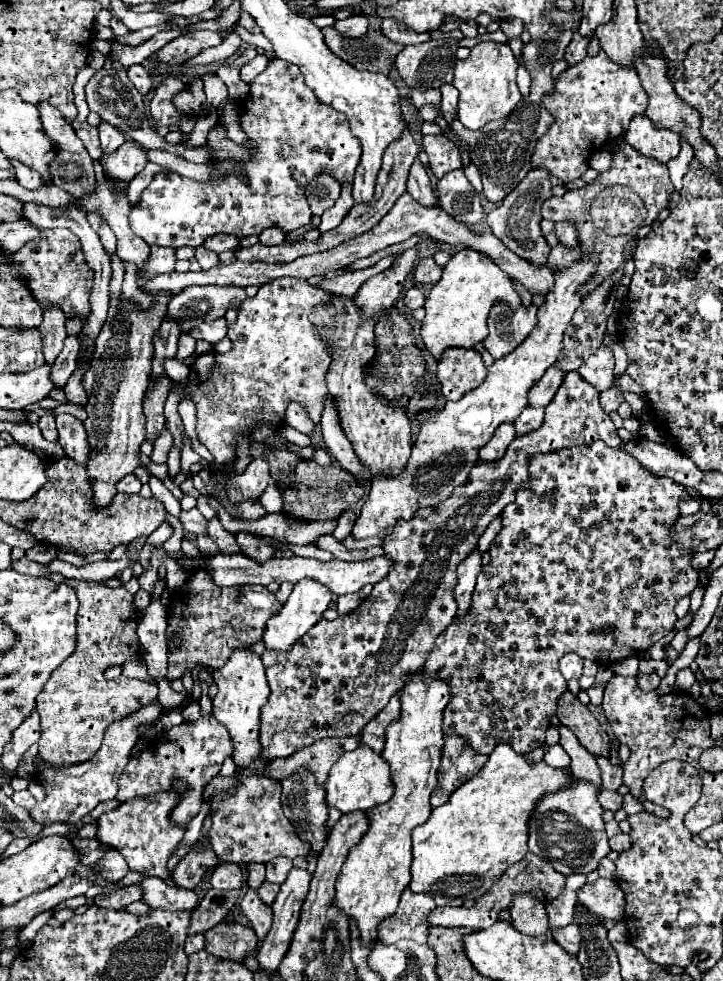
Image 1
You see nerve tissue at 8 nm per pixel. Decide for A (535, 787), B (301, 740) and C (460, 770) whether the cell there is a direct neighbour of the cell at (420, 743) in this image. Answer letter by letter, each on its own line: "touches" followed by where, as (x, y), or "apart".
A: touches (412, 846)
B: touches (409, 676)
C: touches (437, 772)

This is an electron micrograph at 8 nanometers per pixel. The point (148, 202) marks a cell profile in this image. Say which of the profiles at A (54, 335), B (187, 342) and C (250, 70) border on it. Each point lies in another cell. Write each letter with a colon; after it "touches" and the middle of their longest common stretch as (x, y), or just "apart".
A: apart
B: apart
C: touches (260, 73)

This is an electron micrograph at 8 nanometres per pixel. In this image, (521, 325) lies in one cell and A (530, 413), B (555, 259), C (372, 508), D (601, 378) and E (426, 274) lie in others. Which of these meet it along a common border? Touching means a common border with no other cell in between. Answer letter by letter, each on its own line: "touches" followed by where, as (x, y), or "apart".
A: apart
B: apart
C: touches (524, 339)
D: apart
E: apart

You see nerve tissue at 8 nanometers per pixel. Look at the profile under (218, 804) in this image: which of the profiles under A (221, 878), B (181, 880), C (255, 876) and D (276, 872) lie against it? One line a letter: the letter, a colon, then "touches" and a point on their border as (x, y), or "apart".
A: touches (230, 861)
B: touches (213, 852)
C: touches (256, 862)
D: touches (277, 856)

